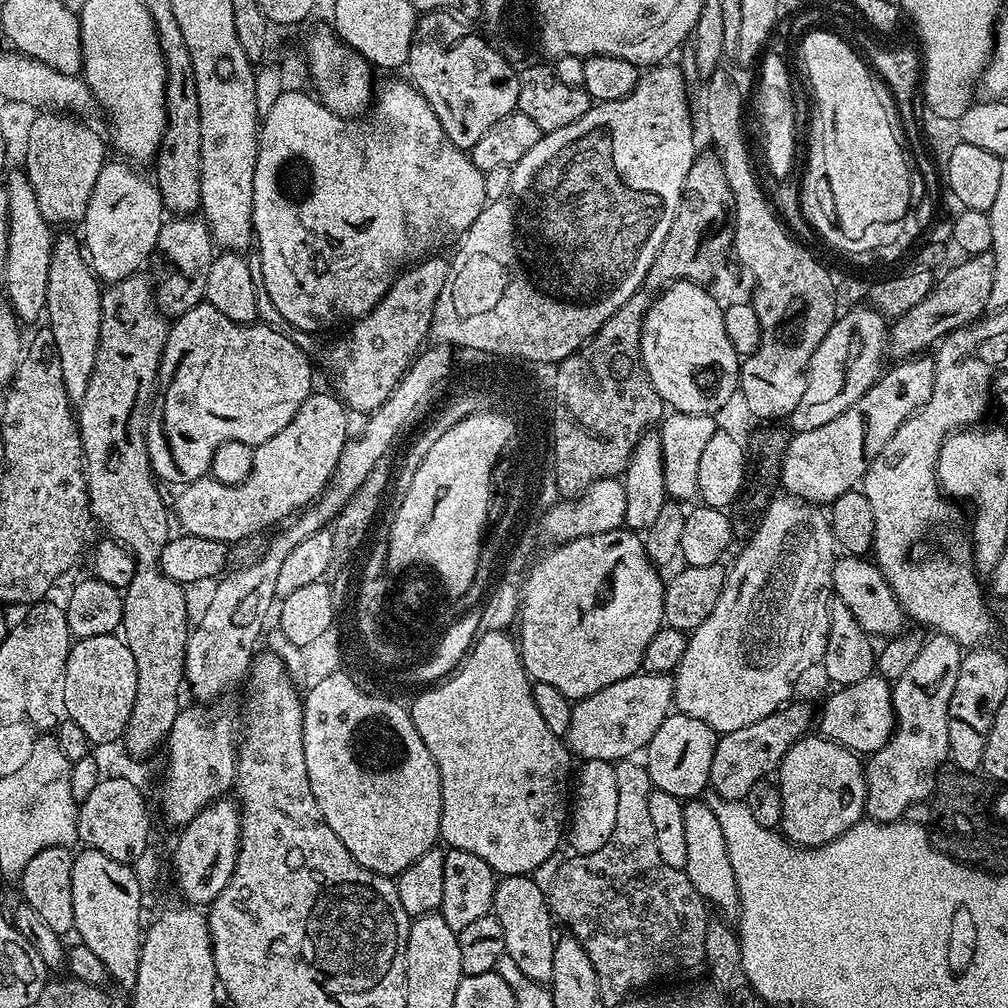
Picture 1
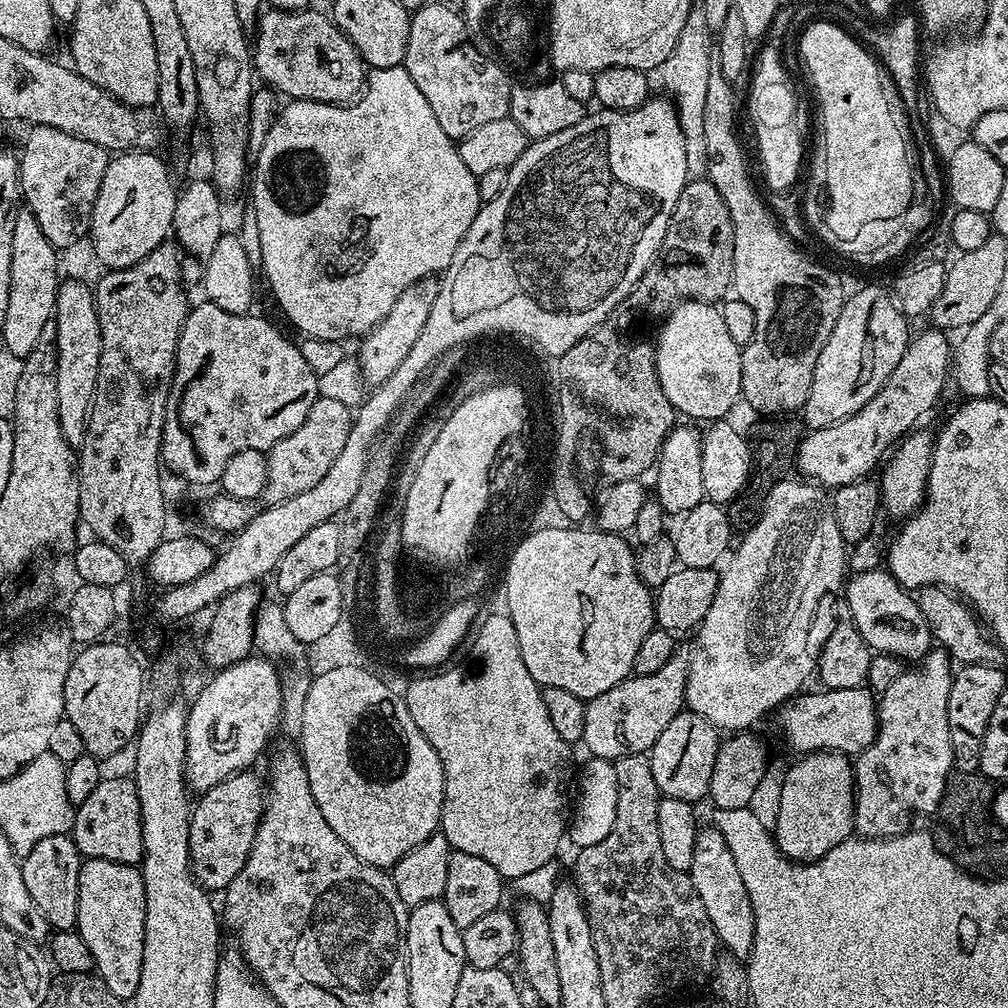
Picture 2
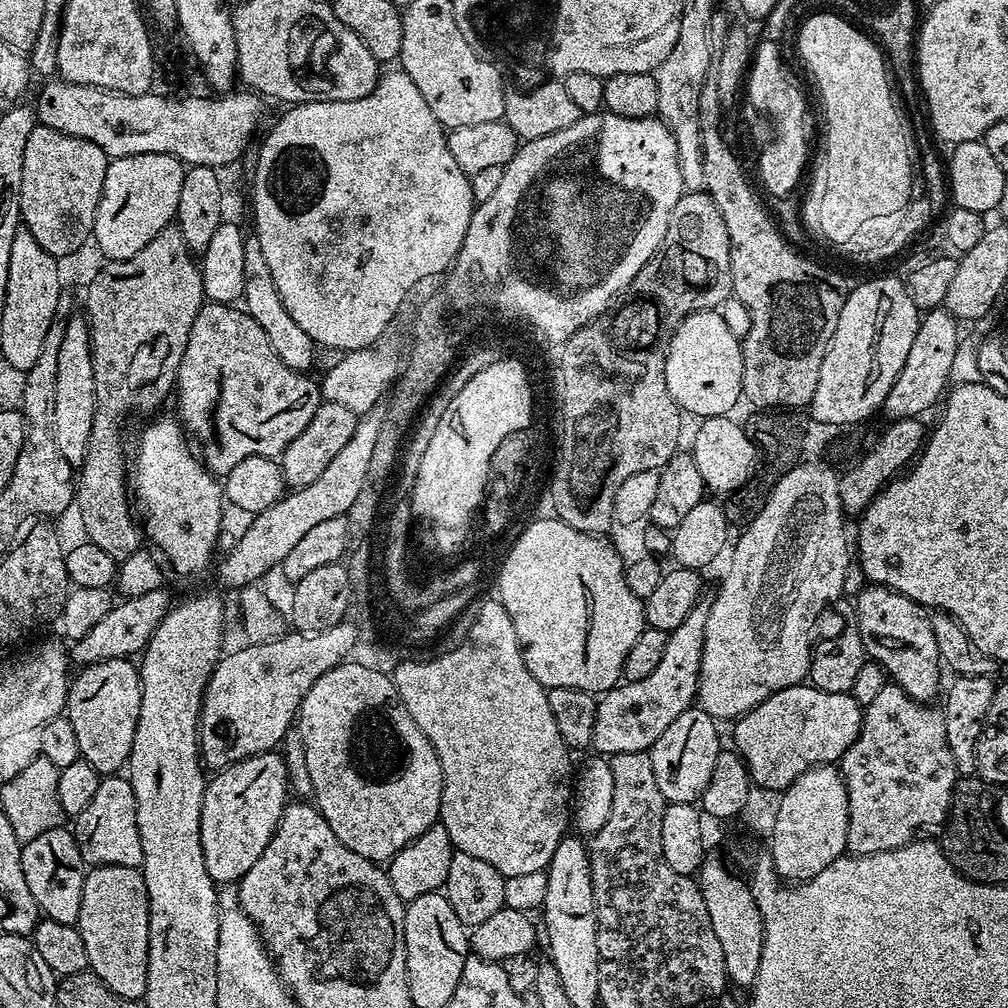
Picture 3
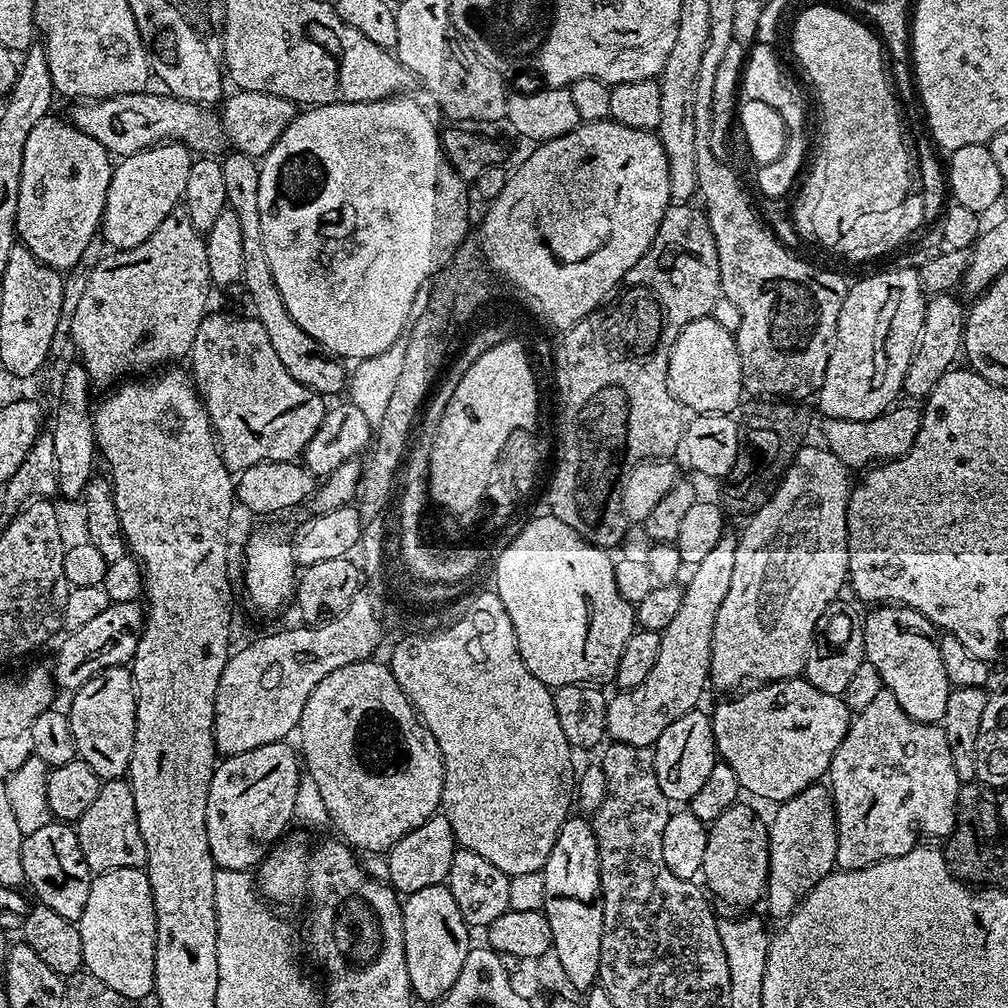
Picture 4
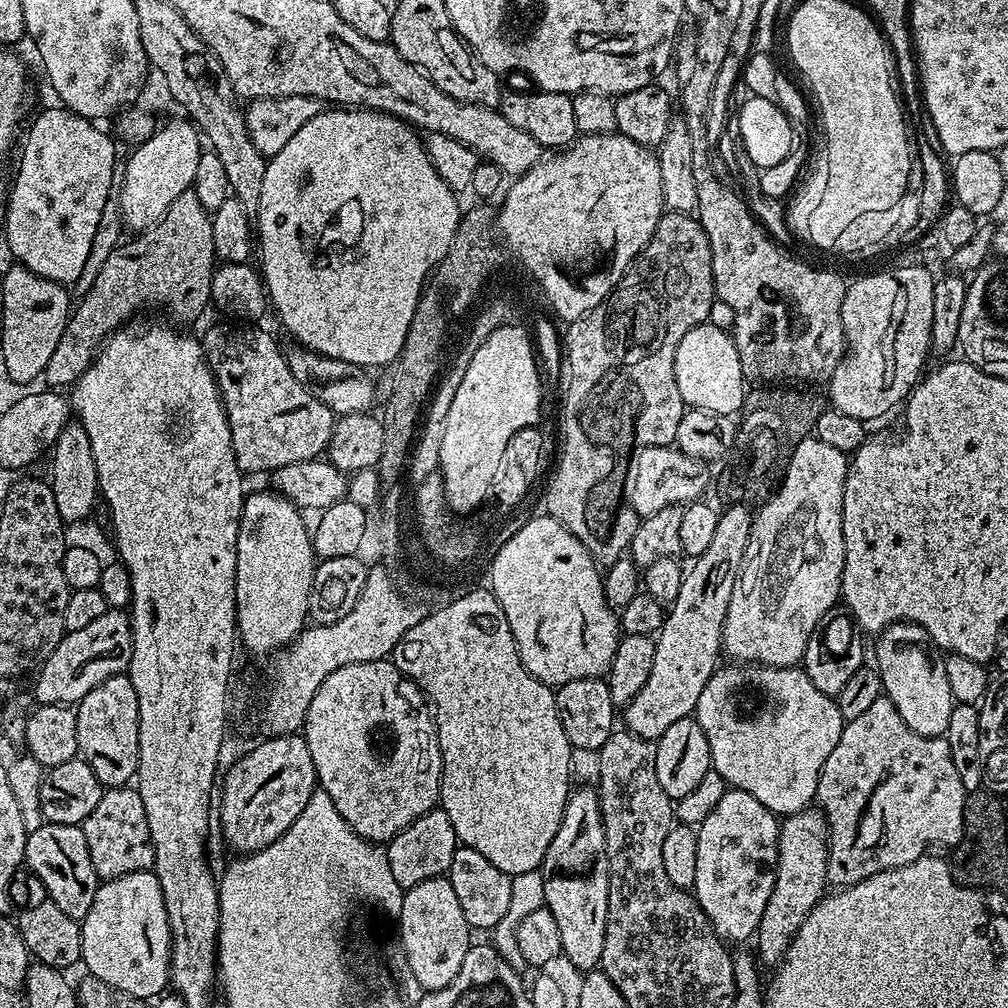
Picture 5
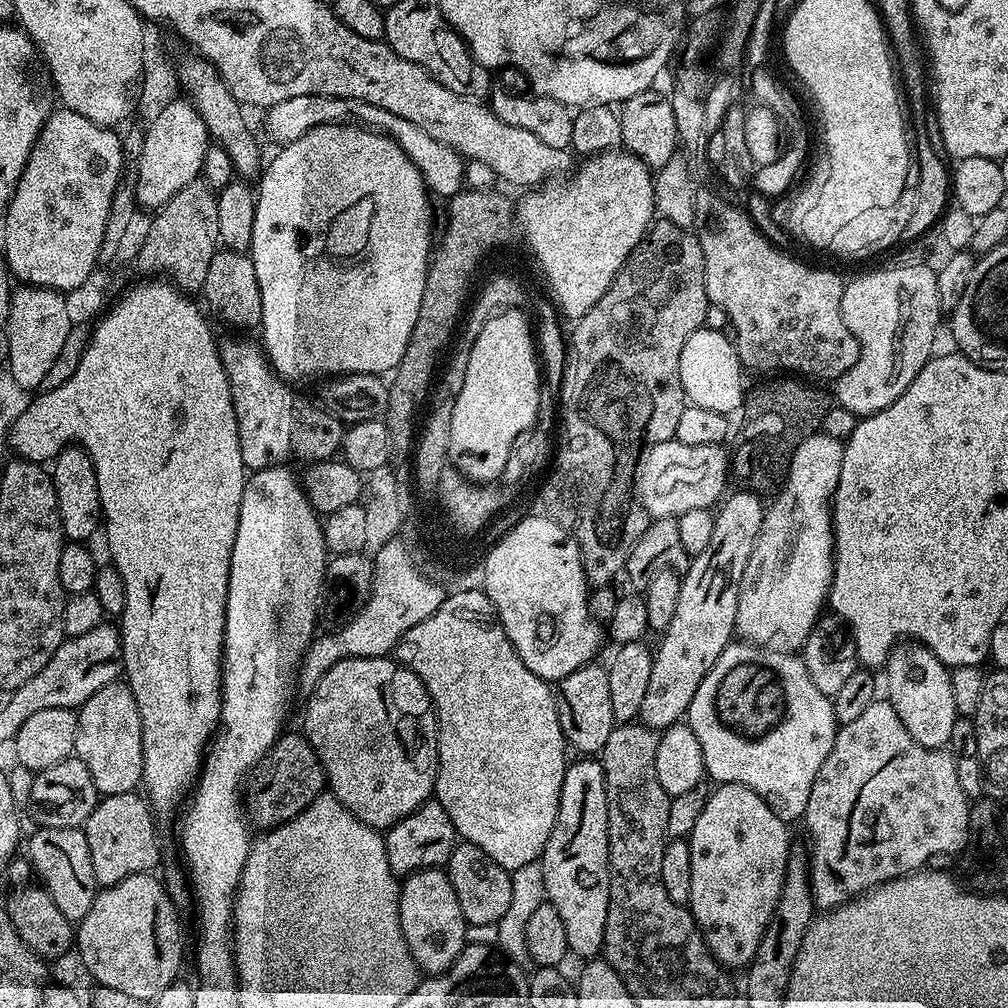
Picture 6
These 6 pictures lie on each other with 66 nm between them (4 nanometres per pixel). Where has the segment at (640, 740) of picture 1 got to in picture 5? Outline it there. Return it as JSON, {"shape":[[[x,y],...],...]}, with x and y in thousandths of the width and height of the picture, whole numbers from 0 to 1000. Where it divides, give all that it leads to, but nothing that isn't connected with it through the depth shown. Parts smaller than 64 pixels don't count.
{"shape":[[[727,500],[719,505],[714,508],[712,523],[708,525],[708,535],[704,542],[700,542],[695,552],[686,557],[687,564],[684,563],[680,566],[677,585],[673,585],[673,593],[662,604],[659,619],[650,632],[649,665],[645,673],[641,673],[641,681],[637,681],[633,688],[629,688],[624,698],[618,699],[618,721],[634,733],[652,735],[657,728],[661,728],[661,724],[665,724],[665,720],[669,720],[669,716],[684,713],[689,707],[692,692],[696,692],[700,677],[712,662],[710,654],[715,654],[720,605],[724,601],[724,589],[728,585],[730,570],[736,562],[748,515],[747,505],[741,500]]]}

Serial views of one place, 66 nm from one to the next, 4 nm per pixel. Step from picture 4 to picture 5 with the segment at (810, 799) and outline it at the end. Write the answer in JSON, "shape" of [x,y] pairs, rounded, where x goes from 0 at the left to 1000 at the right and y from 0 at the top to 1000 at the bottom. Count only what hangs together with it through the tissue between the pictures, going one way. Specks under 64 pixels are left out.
{"shape":[[[803,800],[797,806],[777,811],[772,831],[772,859],[768,883],[760,903],[756,903],[756,915],[748,930],[749,943],[755,957],[769,958],[778,951],[784,935],[792,927],[796,915],[819,888],[821,877],[821,816],[817,807]]]}

